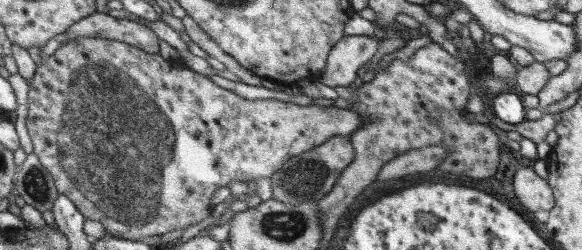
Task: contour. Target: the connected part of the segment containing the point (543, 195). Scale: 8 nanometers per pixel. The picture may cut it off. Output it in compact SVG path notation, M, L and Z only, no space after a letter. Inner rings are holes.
M522 167L513 178L518 200L532 212L550 210L555 203L552 187L547 179L539 177L532 167Z

